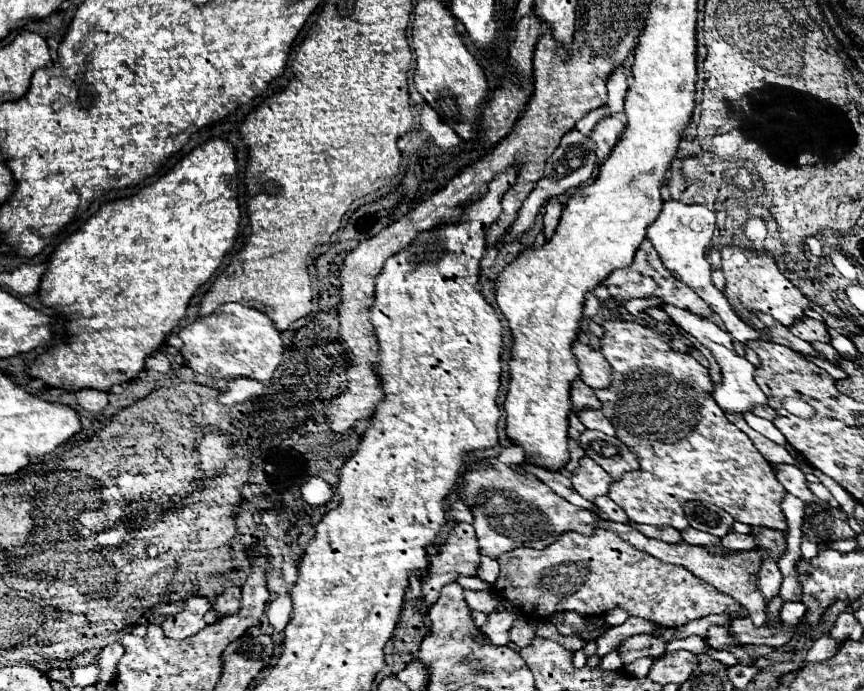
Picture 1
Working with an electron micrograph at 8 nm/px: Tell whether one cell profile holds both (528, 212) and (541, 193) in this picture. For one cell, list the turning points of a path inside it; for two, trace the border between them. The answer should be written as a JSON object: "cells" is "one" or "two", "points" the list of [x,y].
{"cells":"one","points":[[533,201]]}

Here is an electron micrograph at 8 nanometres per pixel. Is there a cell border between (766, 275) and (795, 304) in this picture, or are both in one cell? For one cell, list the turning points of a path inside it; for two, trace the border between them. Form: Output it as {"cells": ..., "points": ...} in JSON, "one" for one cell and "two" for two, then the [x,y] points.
{"cells":"one","points":[[785,294]]}

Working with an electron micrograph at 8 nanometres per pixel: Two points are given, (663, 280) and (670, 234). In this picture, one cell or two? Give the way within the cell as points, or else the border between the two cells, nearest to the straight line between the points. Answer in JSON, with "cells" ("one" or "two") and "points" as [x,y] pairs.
{"cells":"two","points":[[647,237],[652,241],[661,263],[668,269],[668,272],[674,278],[681,280],[688,288],[694,290],[710,306],[713,313]]}

